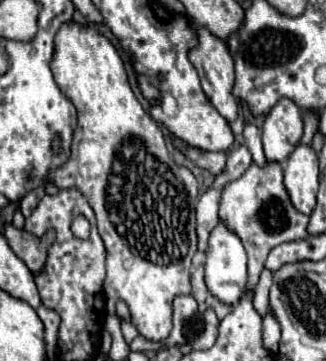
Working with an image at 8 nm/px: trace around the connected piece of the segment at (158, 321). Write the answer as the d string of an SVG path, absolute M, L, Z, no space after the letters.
M67 23L59 29L55 45L57 49L51 69L61 91L77 107L79 123L73 133L73 145L67 163L49 171L47 181L63 189L77 187L89 197L89 203L97 215L99 235L107 247L107 279L103 283L105 295L117 295L117 299L123 299L129 305L133 325L143 337L151 341L165 341L171 333L175 295L191 293L189 267L193 255L197 253L197 181L189 169L173 163L161 129L145 113L129 85L129 75L121 53L99 29Z

